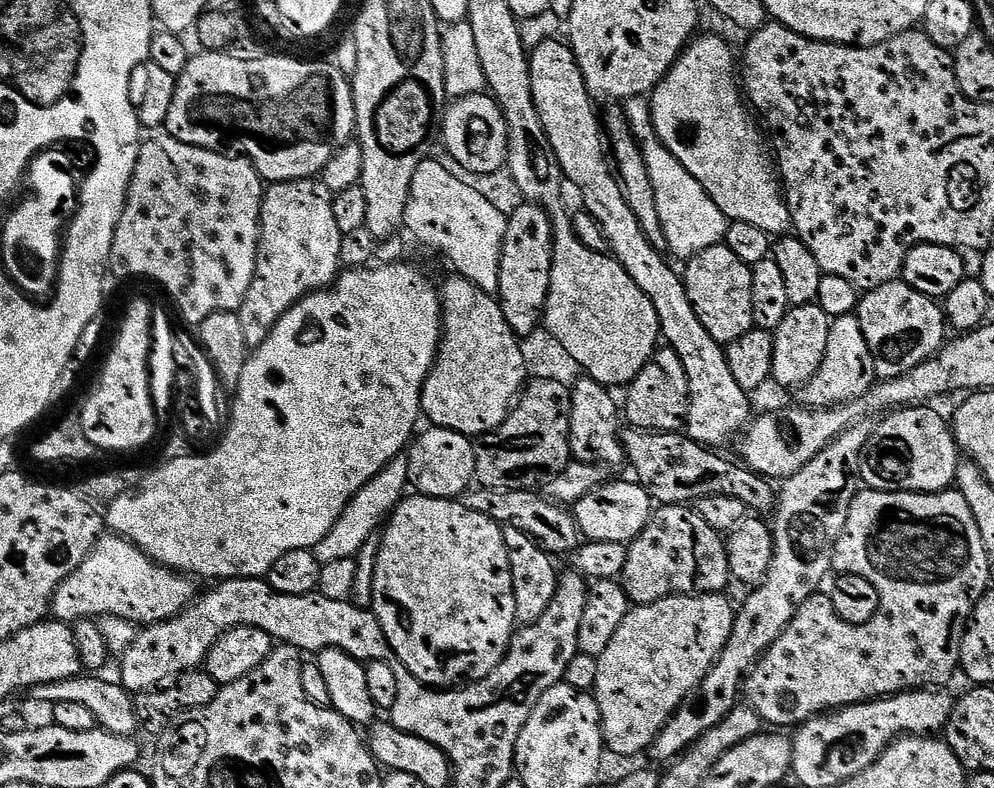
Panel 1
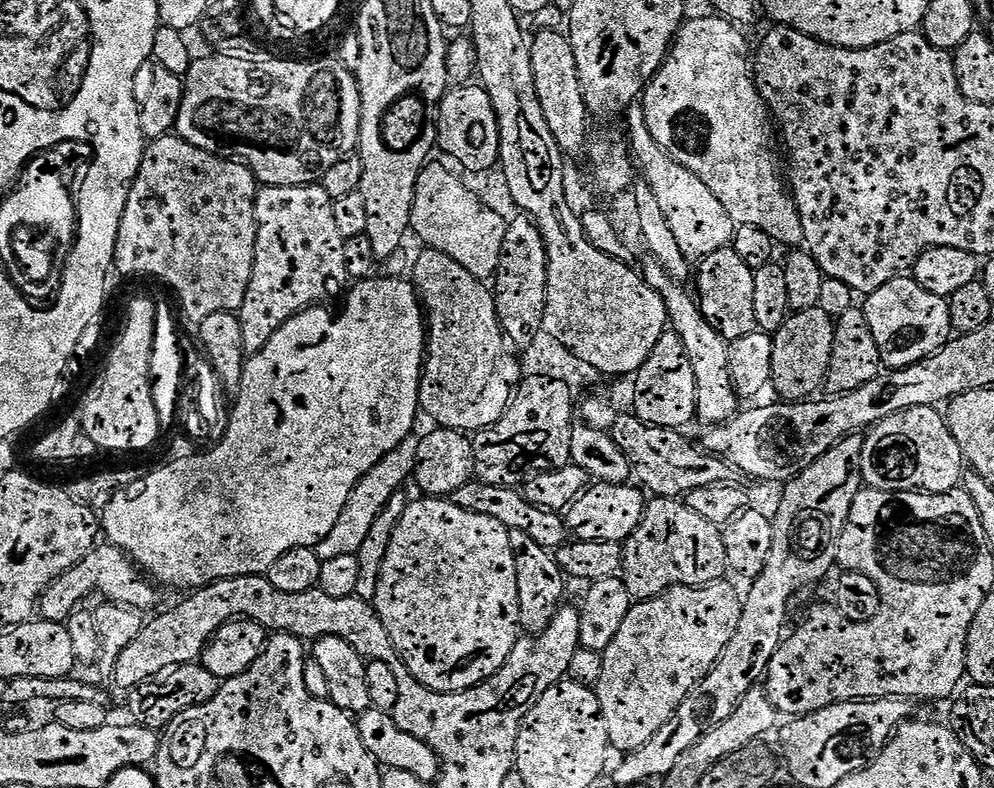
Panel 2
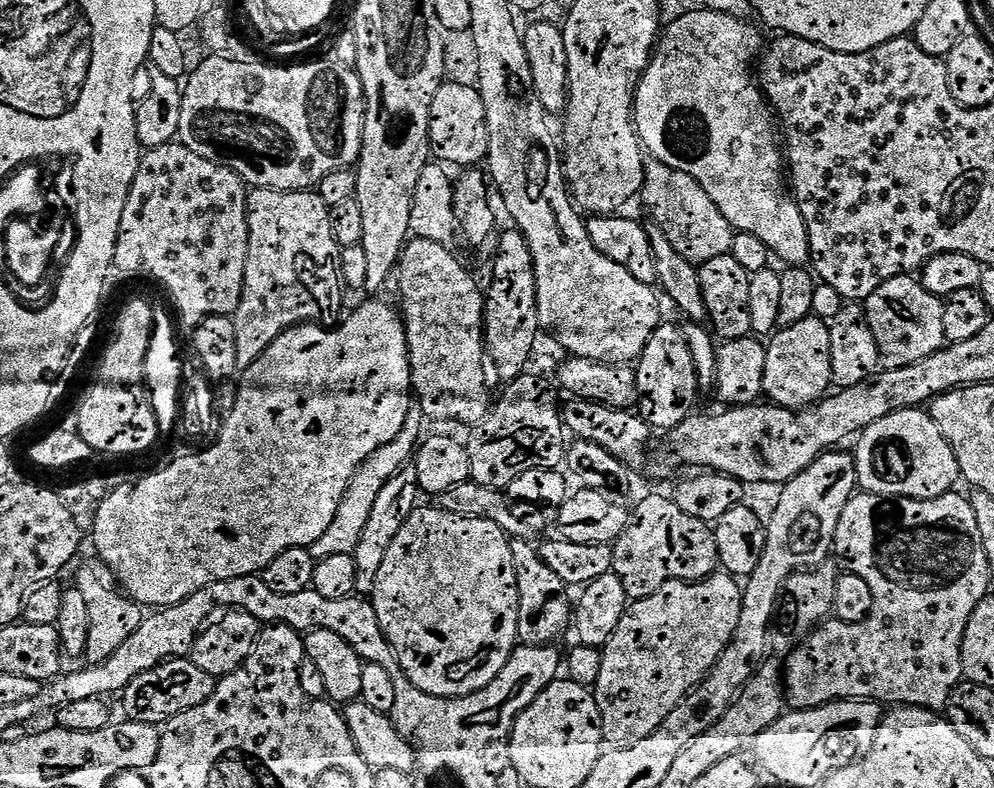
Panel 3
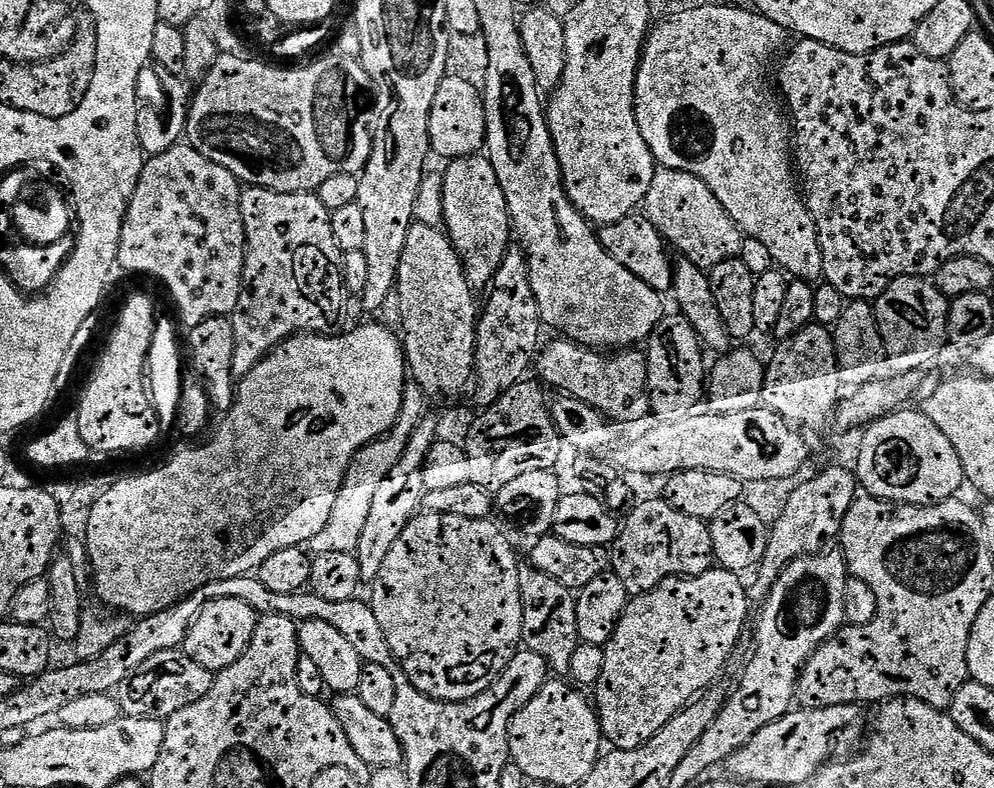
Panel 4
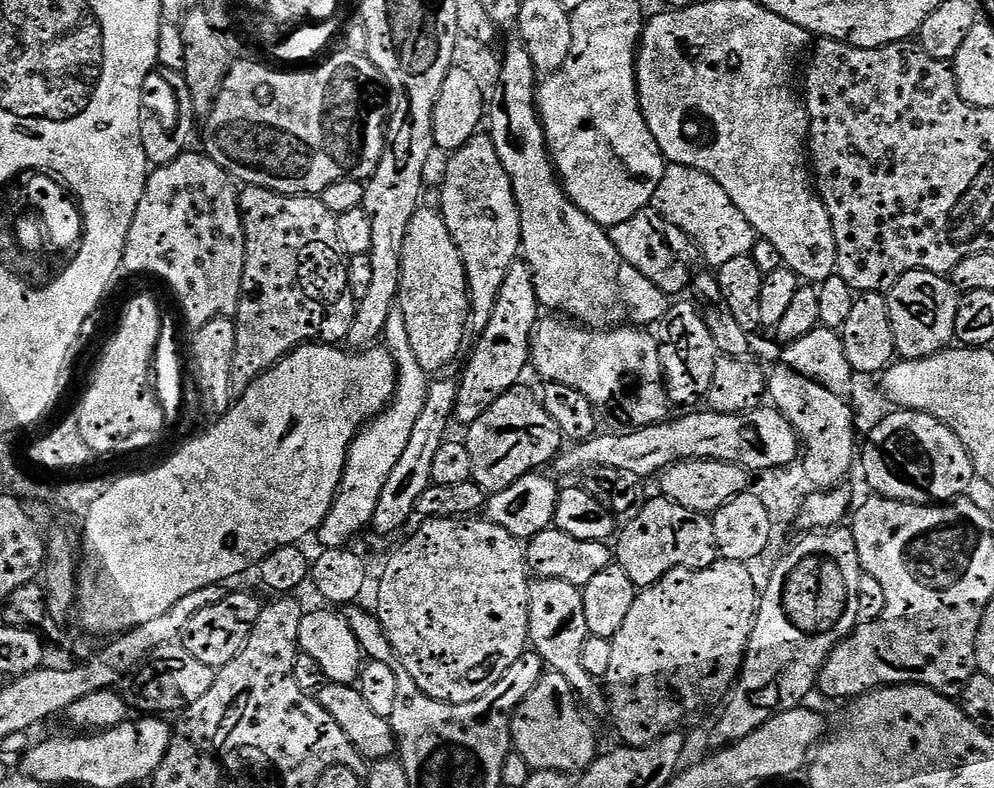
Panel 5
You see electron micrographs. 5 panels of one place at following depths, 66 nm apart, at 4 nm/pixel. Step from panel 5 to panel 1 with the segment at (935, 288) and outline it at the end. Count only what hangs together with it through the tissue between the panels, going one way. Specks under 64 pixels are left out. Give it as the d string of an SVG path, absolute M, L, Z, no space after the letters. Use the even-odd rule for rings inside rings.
M900 278L865 291L860 298L858 315L880 380L893 380L914 370L936 355L946 343L943 307L933 297L914 290Z

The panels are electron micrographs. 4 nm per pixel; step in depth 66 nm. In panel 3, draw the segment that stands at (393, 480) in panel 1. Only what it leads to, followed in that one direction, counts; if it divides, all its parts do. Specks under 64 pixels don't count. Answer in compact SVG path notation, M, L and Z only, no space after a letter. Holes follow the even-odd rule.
M410 418L406 422L406 426L398 434L398 438L394 438L394 442L382 446L382 450L378 450L370 458L366 458L363 466L356 471L352 485L346 490L346 494L338 506L338 514L334 518L334 522L330 522L330 530L326 530L326 534L322 534L322 538L318 538L318 542L312 544L310 551L316 561L325 560L334 554L355 553L356 547L362 541L363 531L366 530L366 524L370 522L374 504L377 502L383 487L400 471L409 467L421 440L420 424L416 421L416 418Z

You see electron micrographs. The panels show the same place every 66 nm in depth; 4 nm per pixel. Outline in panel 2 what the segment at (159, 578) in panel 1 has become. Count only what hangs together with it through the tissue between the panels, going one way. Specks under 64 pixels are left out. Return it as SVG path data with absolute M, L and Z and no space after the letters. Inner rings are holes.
M107 542L95 545L76 563L70 570L63 572L38 601L38 612L41 619L52 621L55 624L66 623L71 614L80 606L86 596L90 594L100 594L105 601L115 603L124 607L129 607L140 612L154 607L158 598L157 589L147 580L134 578L135 565L129 560L123 549L114 547Z

